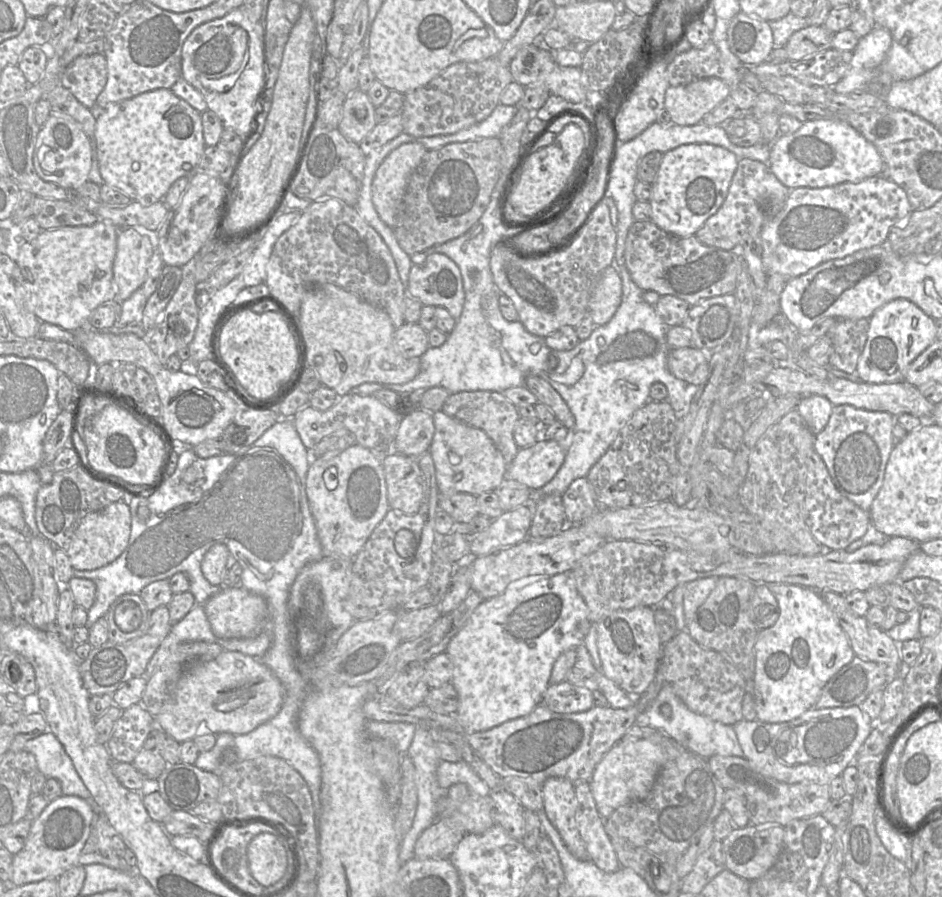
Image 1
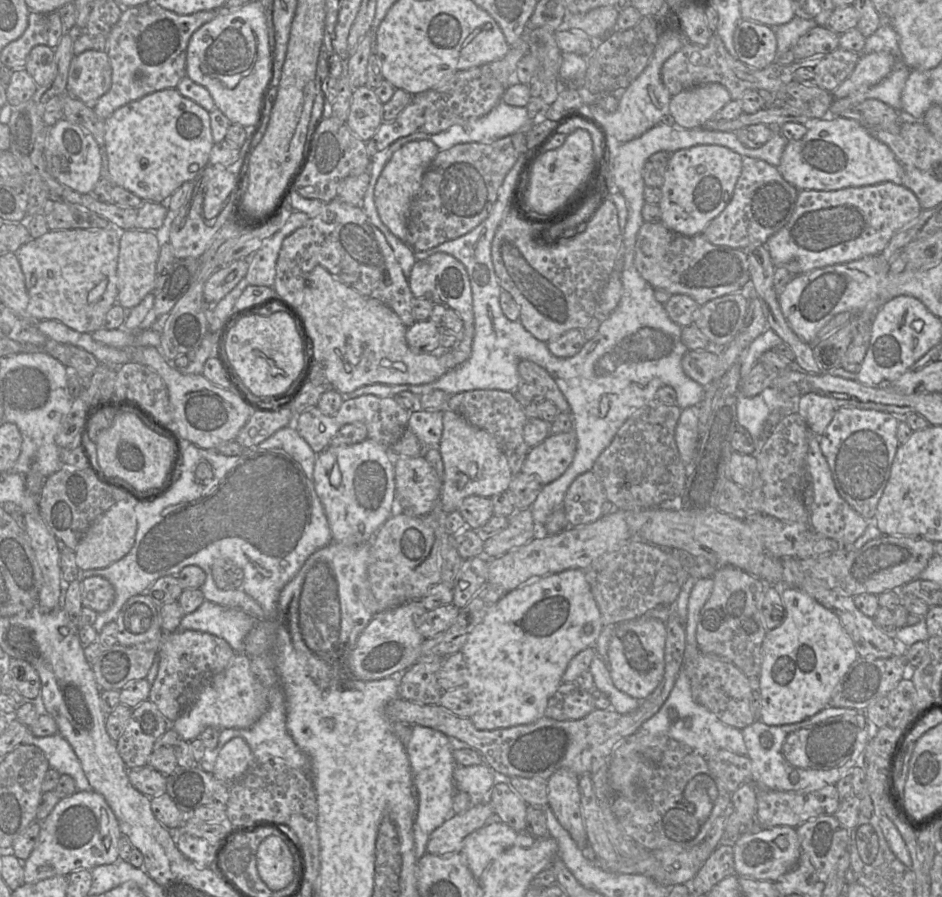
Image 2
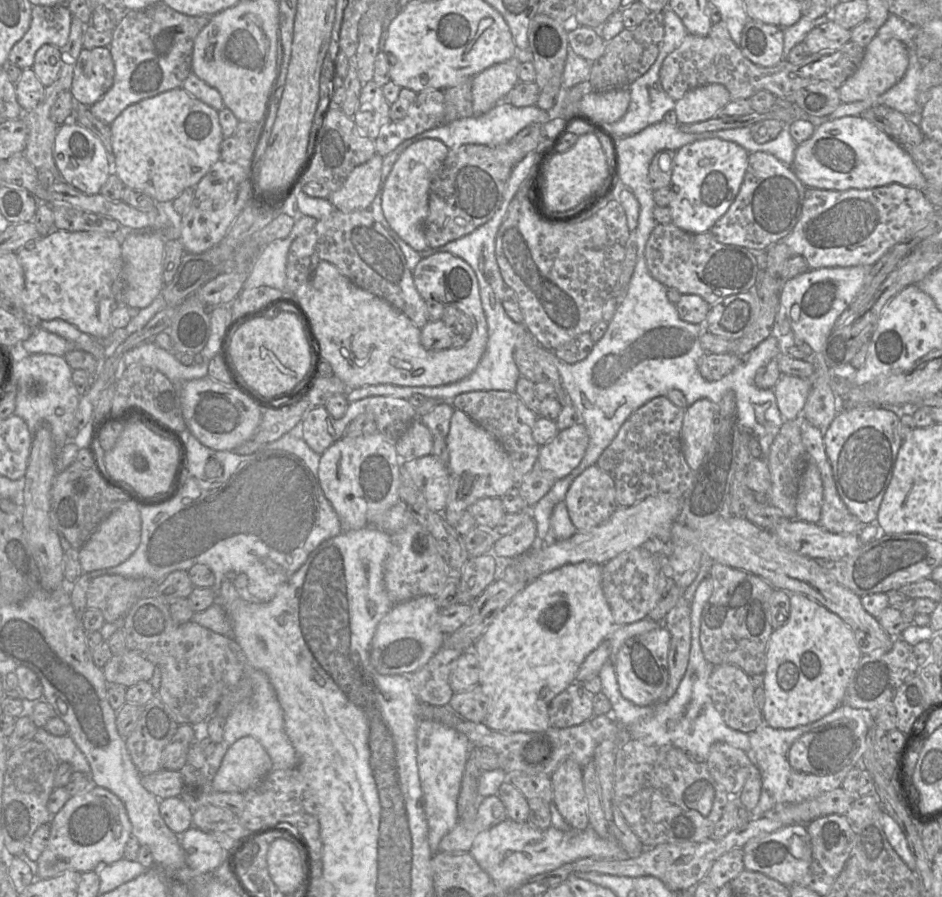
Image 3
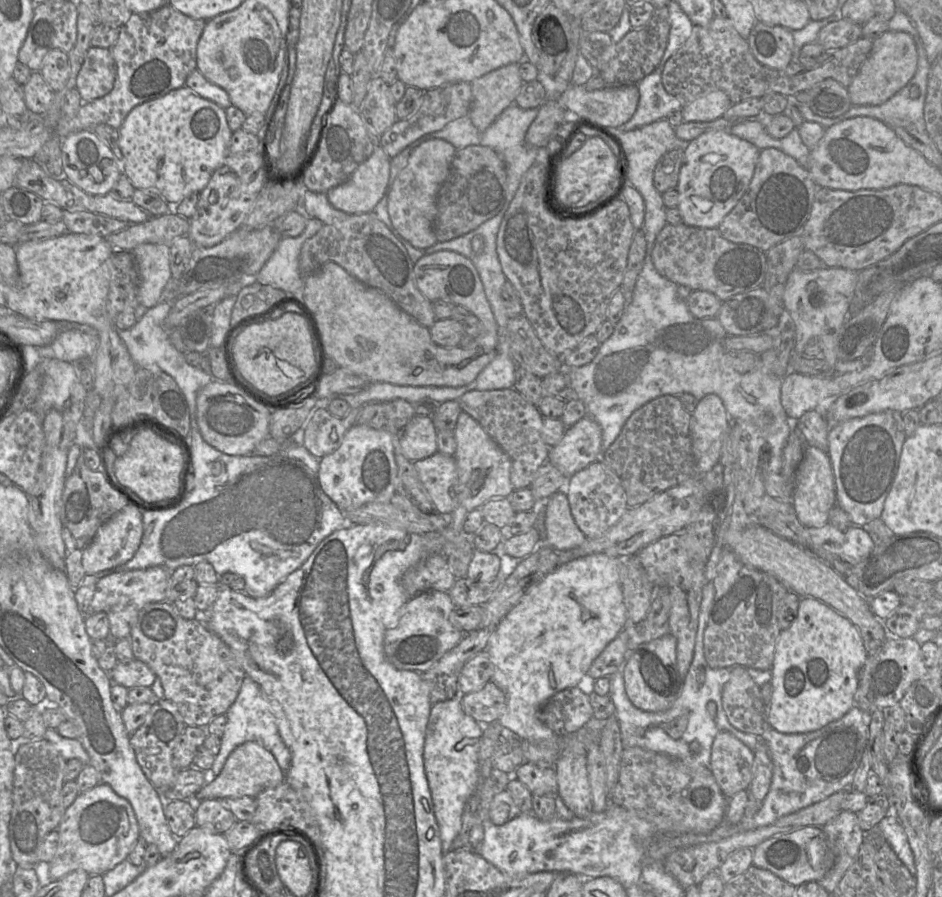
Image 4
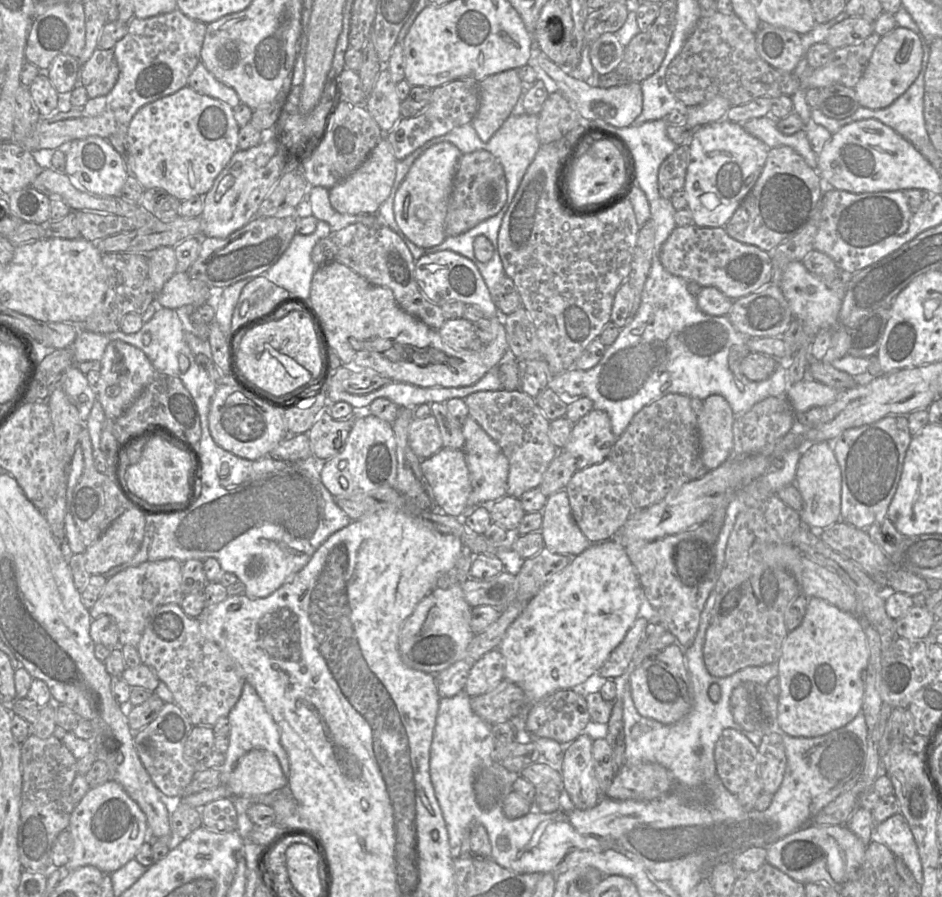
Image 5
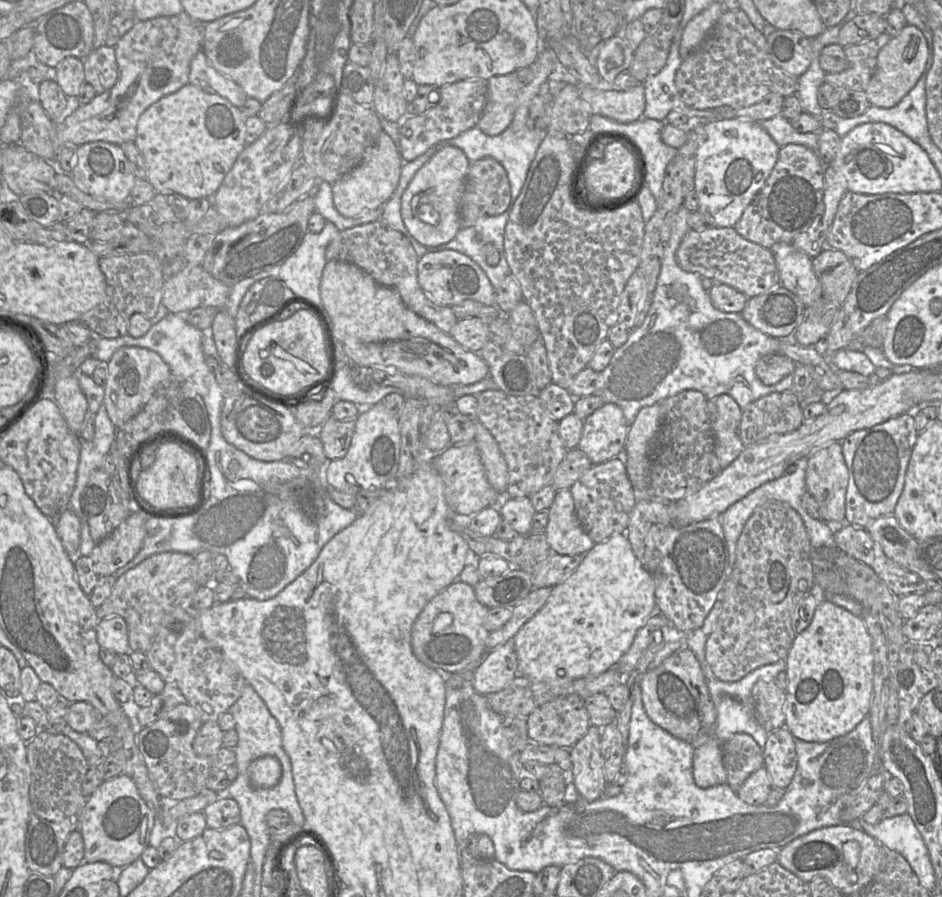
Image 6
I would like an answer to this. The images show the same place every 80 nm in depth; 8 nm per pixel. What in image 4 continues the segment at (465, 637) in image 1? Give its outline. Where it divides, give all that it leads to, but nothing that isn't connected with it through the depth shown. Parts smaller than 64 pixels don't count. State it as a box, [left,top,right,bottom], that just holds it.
[486,553,628,742]

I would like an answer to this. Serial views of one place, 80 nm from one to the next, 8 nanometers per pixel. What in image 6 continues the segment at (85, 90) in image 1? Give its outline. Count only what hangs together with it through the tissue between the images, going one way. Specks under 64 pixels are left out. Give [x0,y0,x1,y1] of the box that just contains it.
[83,45,120,95]

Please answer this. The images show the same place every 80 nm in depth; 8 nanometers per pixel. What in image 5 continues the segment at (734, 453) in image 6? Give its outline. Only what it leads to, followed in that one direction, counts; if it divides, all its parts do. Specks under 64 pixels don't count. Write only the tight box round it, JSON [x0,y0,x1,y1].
[698,395,736,471]

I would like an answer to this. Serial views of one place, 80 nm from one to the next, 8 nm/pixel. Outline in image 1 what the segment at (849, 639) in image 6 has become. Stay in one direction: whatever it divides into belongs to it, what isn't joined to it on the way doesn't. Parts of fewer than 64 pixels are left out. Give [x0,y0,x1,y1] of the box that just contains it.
[755,583,856,723]

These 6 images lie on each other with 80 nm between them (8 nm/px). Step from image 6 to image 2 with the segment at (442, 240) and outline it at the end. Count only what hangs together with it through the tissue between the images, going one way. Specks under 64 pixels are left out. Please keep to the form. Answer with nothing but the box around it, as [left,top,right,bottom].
[374,140,439,242]

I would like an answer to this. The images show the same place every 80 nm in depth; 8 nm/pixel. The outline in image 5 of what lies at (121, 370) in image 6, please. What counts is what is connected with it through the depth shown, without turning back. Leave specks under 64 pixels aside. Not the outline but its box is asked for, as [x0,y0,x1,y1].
[92,340,156,420]

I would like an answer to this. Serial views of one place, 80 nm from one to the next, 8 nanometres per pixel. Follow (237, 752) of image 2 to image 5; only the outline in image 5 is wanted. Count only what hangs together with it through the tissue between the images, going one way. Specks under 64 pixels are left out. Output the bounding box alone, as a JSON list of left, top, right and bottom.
[180,749,287,808]

